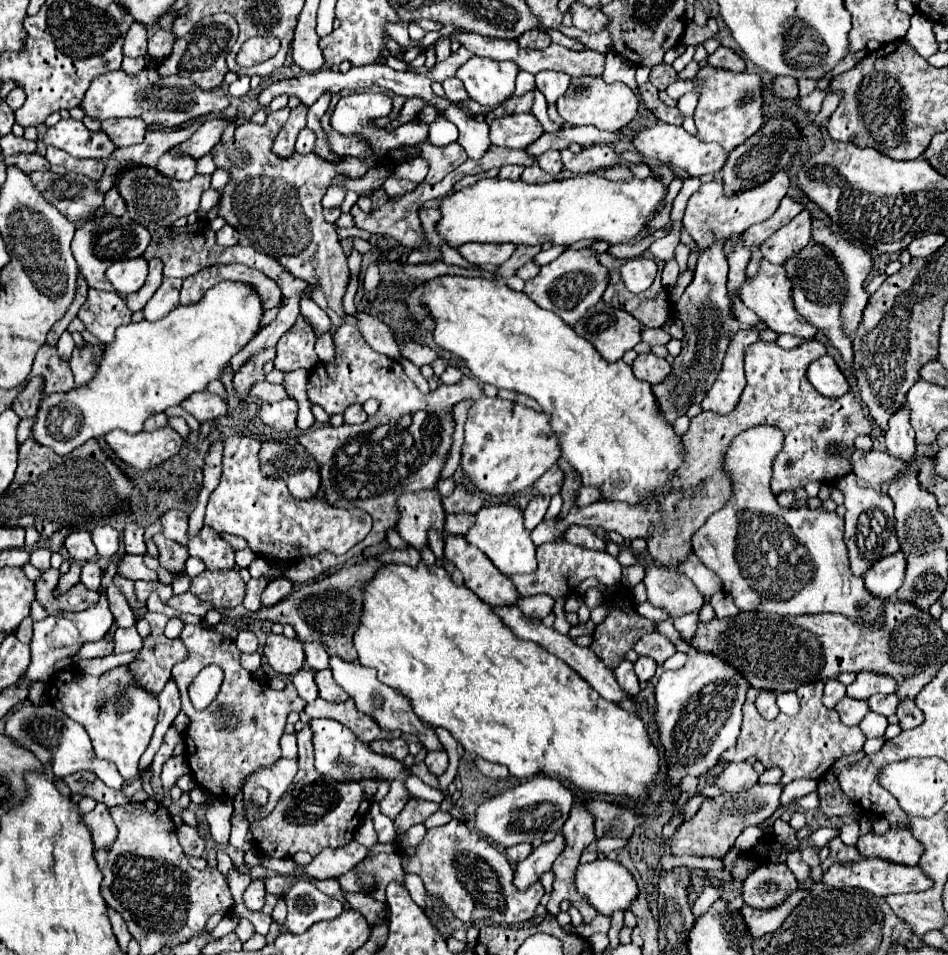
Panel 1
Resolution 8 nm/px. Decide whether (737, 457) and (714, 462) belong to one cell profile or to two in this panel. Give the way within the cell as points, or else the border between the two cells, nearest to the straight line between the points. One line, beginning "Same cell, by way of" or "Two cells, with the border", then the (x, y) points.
Two cells, with the border (728, 500), (734, 495), (734, 487), (731, 476), (725, 471), (727, 451), (738, 434), (741, 434), (748, 428), (760, 425)

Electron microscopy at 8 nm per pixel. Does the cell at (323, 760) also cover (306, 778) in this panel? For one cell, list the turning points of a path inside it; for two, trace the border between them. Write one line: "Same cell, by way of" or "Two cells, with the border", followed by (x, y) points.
Two cells, with the border (307, 725), (311, 728), (314, 755), (313, 765), (318, 774), (343, 783), (369, 779), (374, 779), (378, 782)

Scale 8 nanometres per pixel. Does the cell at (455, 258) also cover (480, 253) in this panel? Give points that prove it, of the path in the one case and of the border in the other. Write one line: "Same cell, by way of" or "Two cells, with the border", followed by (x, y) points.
Two cells, with the border (458, 249), (458, 252), (460, 252), (460, 254), (470, 264), (480, 267)

